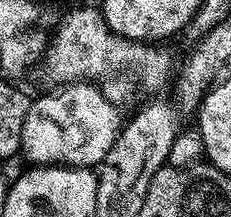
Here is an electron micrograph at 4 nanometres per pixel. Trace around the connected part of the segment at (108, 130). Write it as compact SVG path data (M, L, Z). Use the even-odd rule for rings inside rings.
M80 81L51 90L55 91L40 99L32 98L29 113L25 113L25 125L21 128L24 160L31 165L98 168L119 136L121 118L118 109L94 83Z

